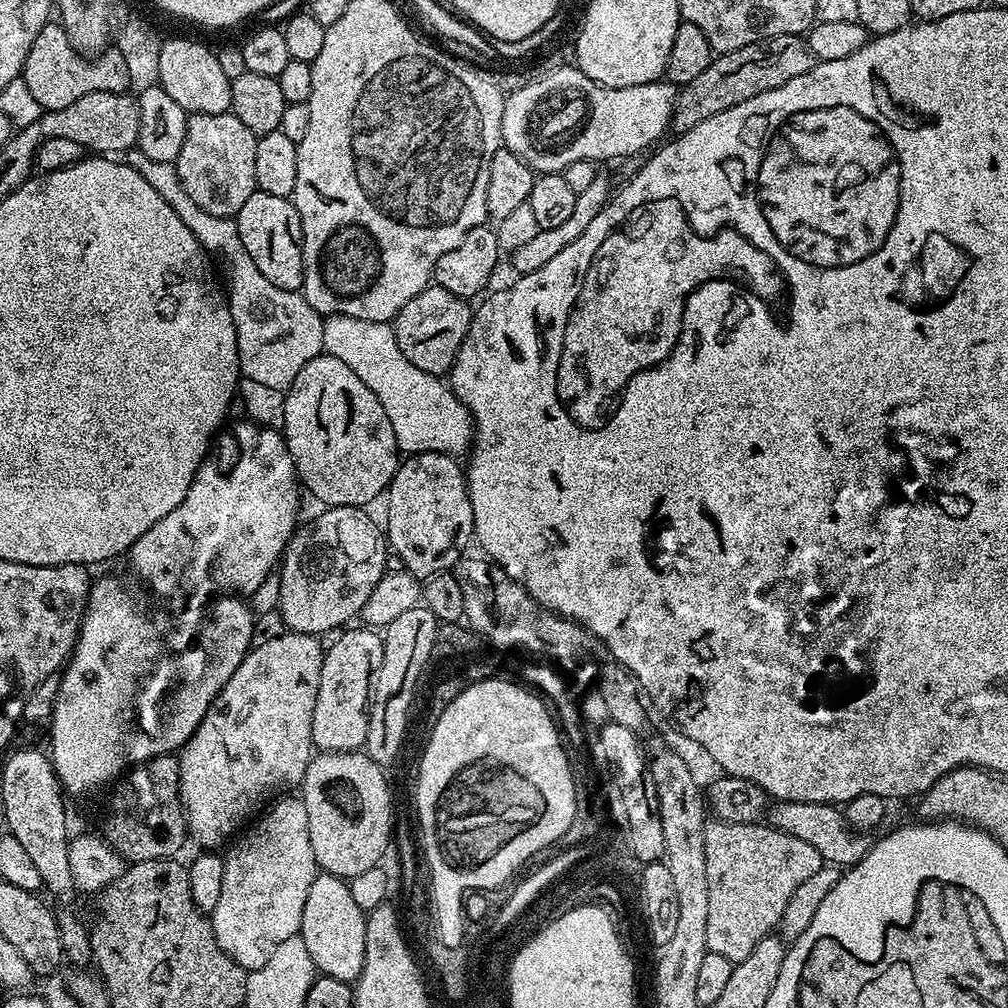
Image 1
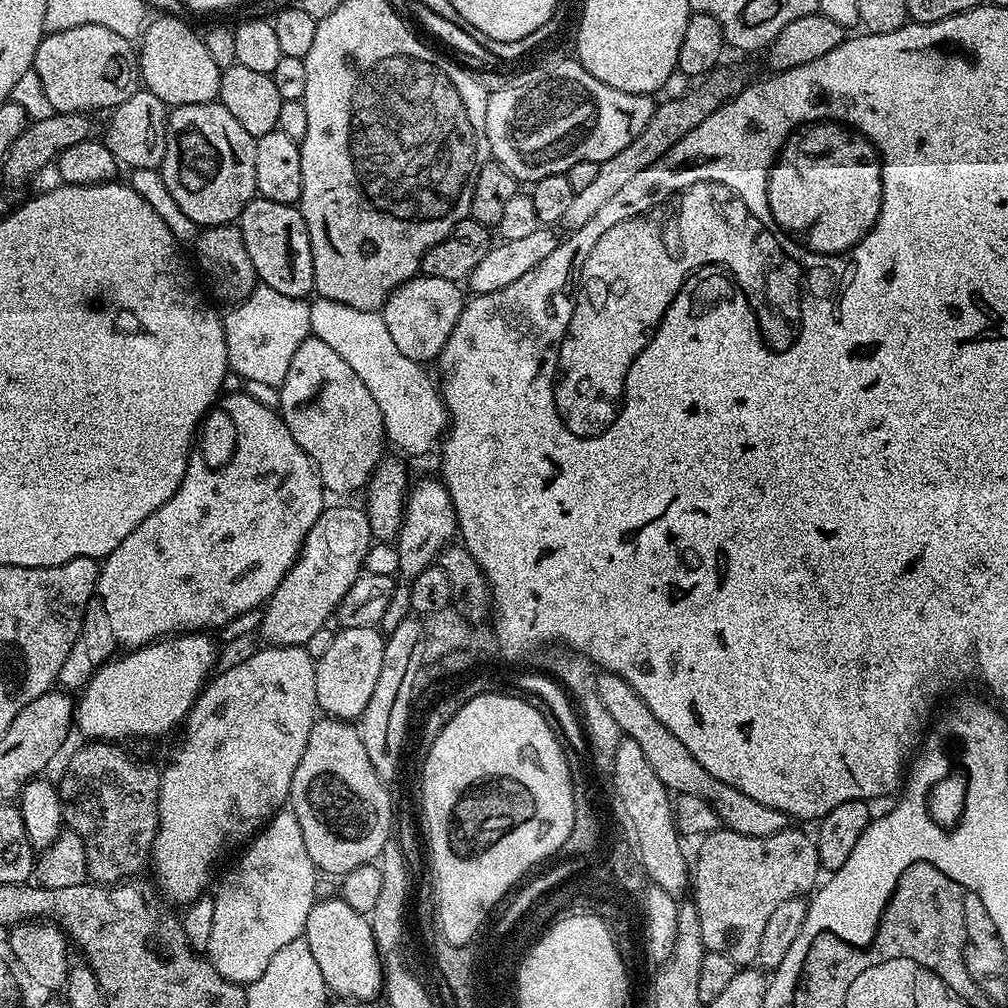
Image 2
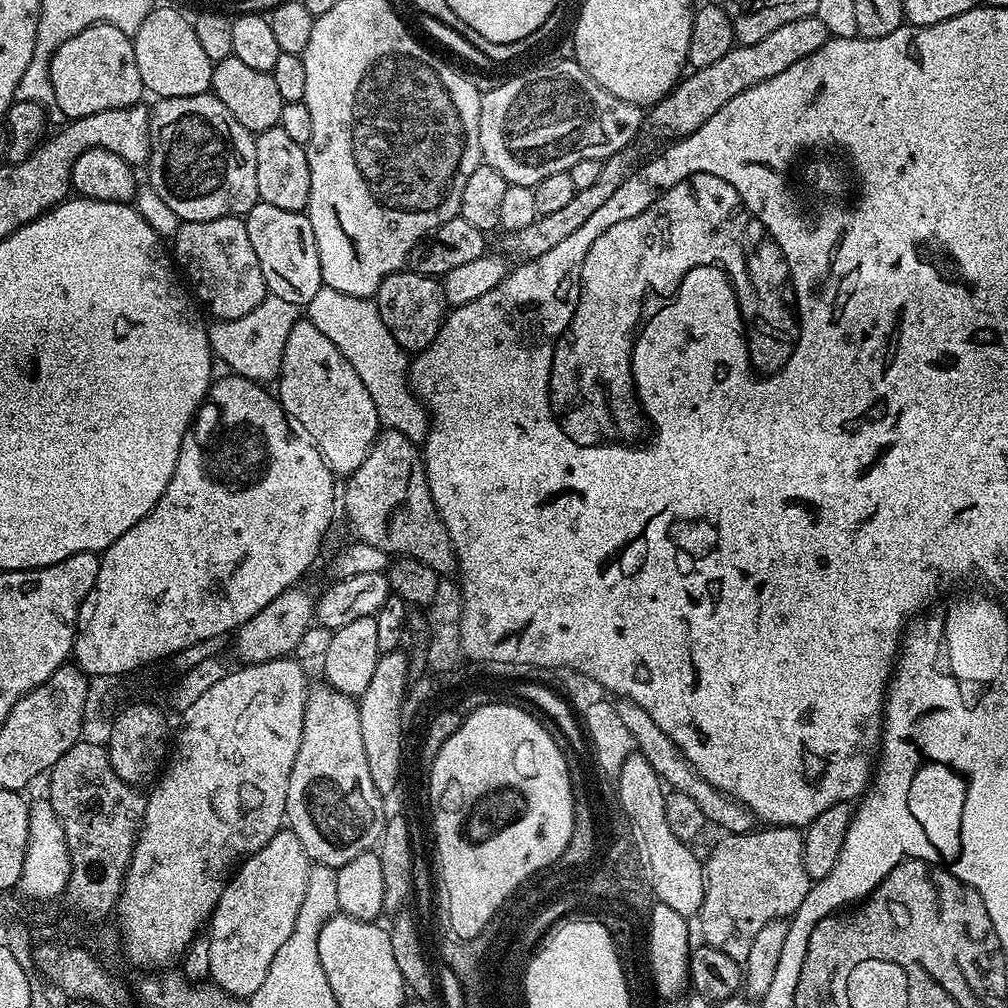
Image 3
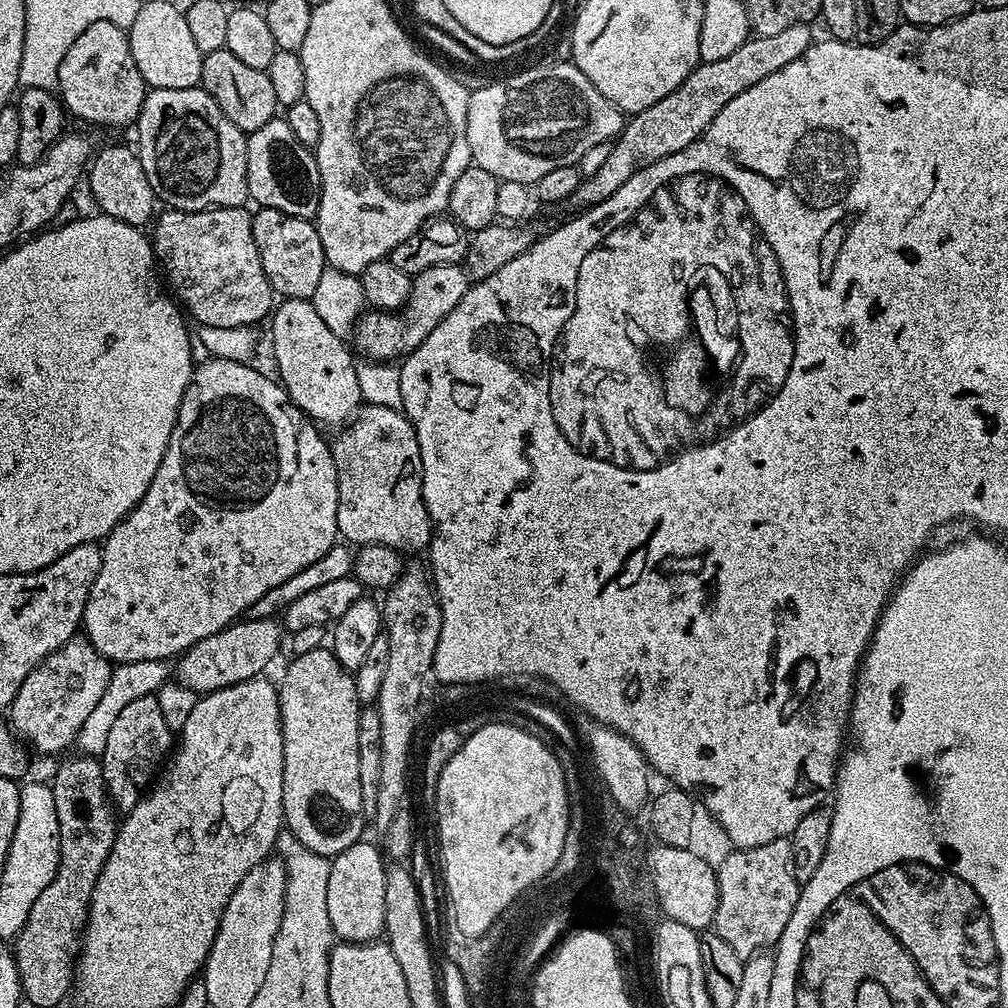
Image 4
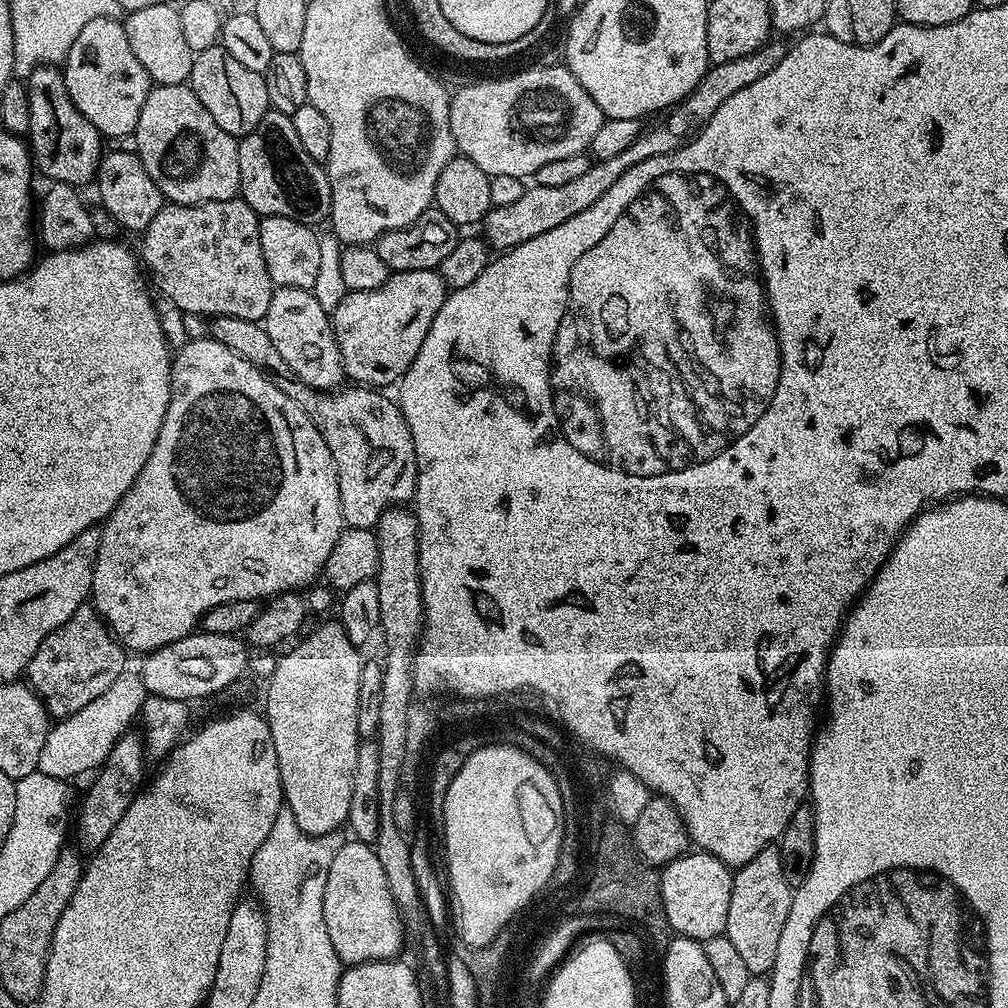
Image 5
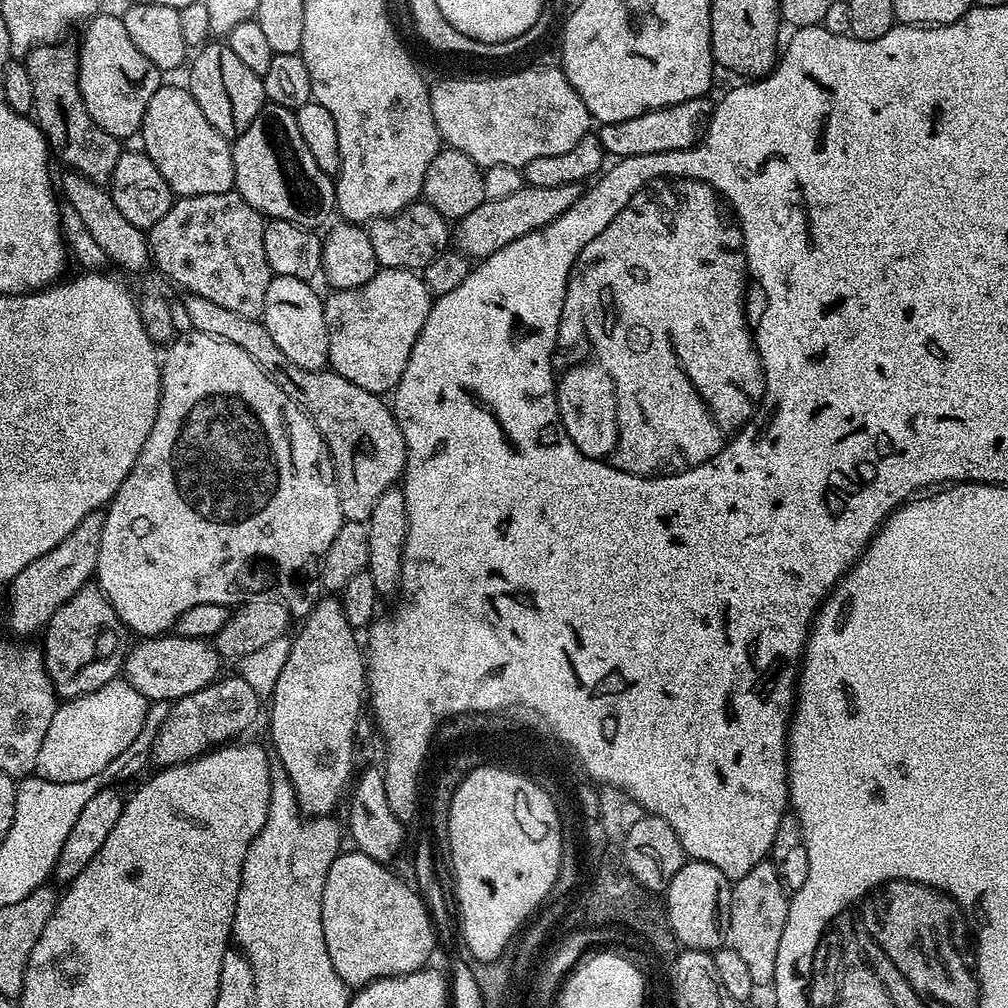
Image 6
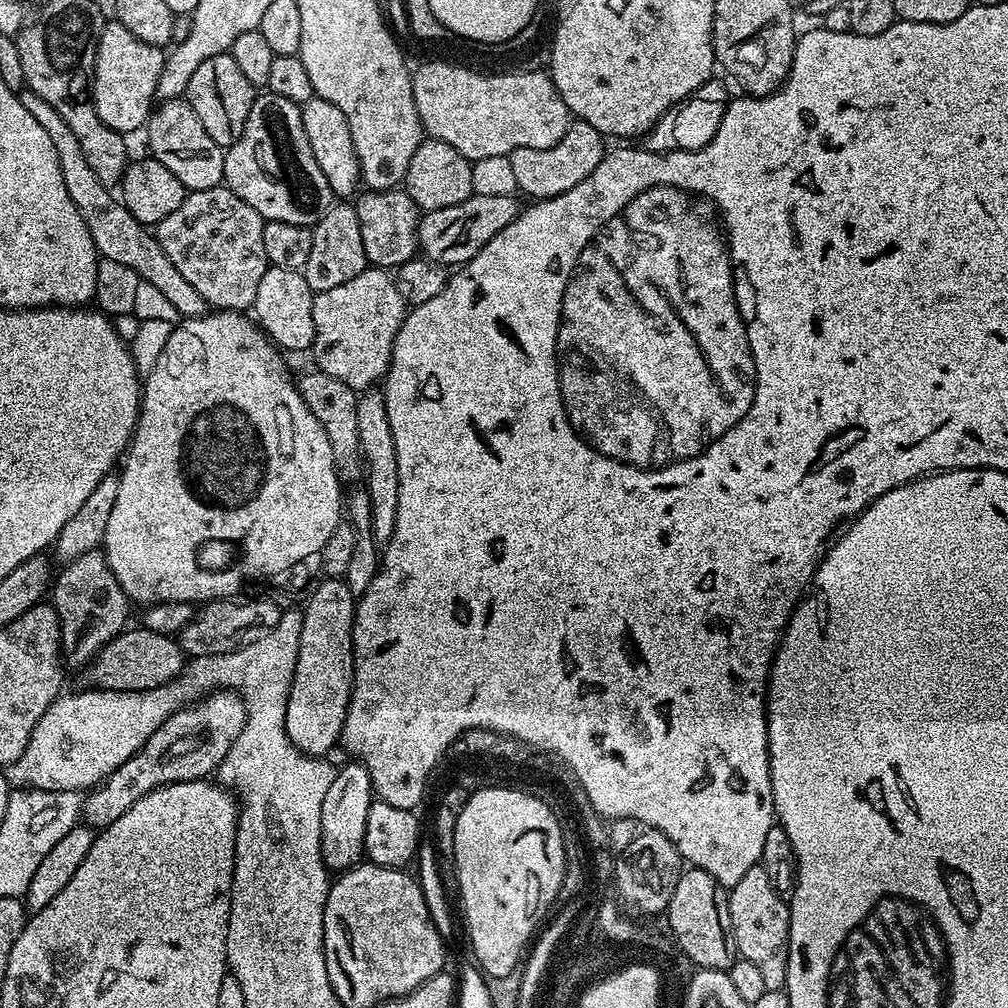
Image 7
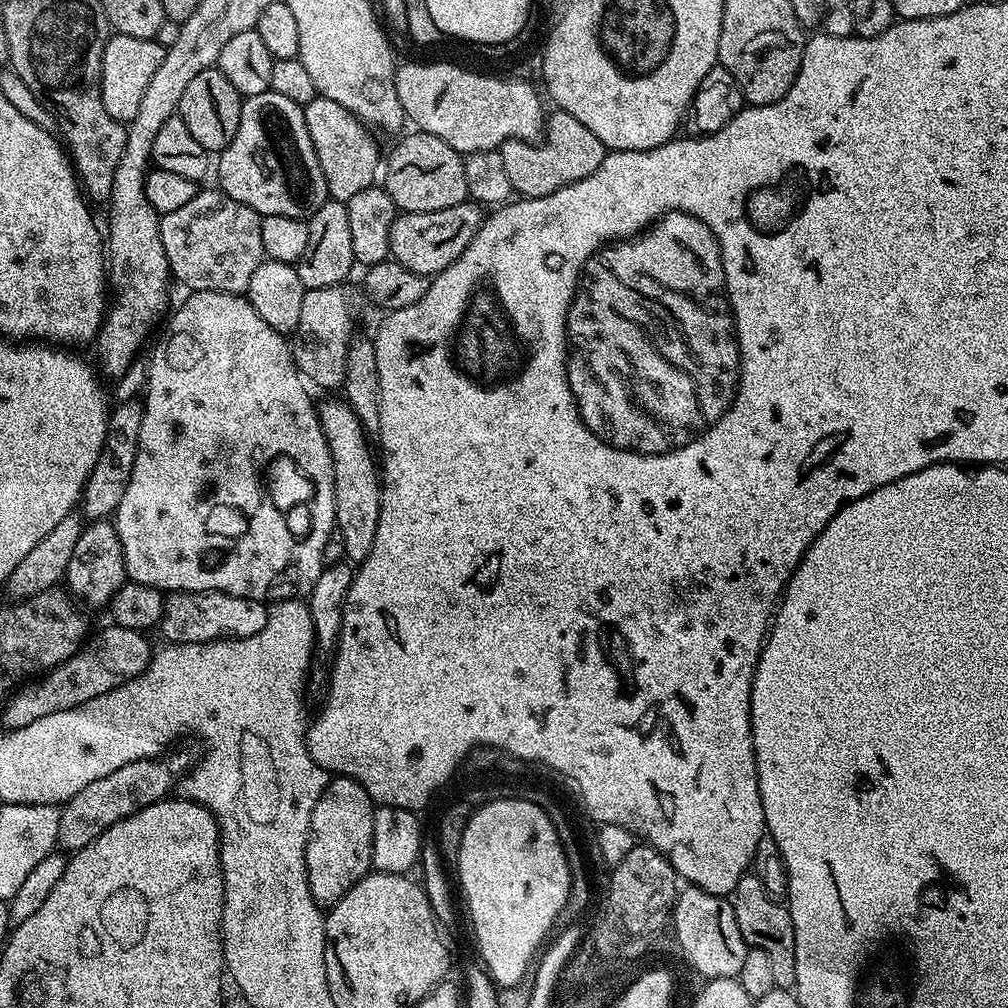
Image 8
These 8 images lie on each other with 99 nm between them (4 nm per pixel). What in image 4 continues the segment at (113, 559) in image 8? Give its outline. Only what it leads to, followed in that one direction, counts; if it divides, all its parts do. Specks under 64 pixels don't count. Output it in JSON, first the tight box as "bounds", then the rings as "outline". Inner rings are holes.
{"bounds":[10,638,113,753],"outline":[[[73,638],[54,654],[50,654],[37,668],[26,674],[26,682],[18,690],[10,709],[10,727],[33,753],[60,752],[72,748],[82,722],[98,706],[106,686],[110,686],[113,665],[87,638]]]}

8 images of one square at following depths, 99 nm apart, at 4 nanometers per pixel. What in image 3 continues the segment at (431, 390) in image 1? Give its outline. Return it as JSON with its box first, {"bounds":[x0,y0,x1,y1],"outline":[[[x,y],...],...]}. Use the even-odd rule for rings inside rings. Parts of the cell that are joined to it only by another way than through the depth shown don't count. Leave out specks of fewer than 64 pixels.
{"bounds":[306,286,430,446],"outline":[[[322,286],[318,290],[318,294],[314,294],[314,298],[310,298],[310,302],[306,305],[306,319],[314,326],[318,326],[318,330],[322,330],[322,334],[326,334],[326,338],[330,338],[330,342],[334,342],[334,346],[338,346],[338,350],[342,350],[342,358],[346,358],[346,362],[350,362],[350,366],[354,366],[358,378],[362,378],[362,386],[366,386],[370,398],[374,398],[374,406],[378,410],[381,425],[387,431],[402,434],[417,446],[423,445],[428,436],[430,423],[428,410],[417,400],[416,393],[409,385],[409,357],[404,349],[398,346],[398,342],[394,342],[394,334],[390,334],[390,330],[386,330],[386,322],[382,322],[382,314],[378,314],[375,299],[342,294],[342,290]]]}

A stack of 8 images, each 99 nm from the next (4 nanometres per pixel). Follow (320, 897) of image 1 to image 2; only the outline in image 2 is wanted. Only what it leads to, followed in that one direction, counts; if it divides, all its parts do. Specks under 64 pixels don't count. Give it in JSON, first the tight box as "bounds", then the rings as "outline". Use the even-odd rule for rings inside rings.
{"bounds":[303,898,384,1002],"outline":[[[332,898],[319,899],[312,905],[303,939],[308,941],[310,954],[318,961],[318,970],[322,970],[329,993],[345,1000],[371,1002],[381,995],[384,970],[369,917],[354,910],[342,898],[328,899]]]}

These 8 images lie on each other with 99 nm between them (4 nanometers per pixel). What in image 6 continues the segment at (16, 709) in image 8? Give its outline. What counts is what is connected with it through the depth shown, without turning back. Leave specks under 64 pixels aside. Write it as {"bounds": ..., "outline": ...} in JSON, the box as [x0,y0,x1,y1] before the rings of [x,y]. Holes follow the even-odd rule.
{"bounds":[123,634,222,702],"outline":[[[175,634],[144,638],[133,643],[124,657],[123,679],[134,690],[143,694],[149,702],[175,702],[202,690],[207,684],[215,684],[221,675],[222,657],[207,639],[195,640]]]}

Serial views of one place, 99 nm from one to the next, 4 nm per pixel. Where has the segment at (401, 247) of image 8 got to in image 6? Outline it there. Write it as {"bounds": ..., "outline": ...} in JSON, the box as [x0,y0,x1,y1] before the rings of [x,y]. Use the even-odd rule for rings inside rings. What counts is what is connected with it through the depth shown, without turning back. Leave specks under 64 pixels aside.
{"bounds":[454,184,582,258],"outline":[[[528,184],[522,190],[517,190],[511,198],[485,200],[478,210],[470,210],[462,219],[454,224],[454,244],[459,251],[469,258],[483,258],[502,250],[502,246],[510,246],[518,238],[546,226],[570,210],[574,202],[582,195],[579,184],[570,186],[534,186]]]}

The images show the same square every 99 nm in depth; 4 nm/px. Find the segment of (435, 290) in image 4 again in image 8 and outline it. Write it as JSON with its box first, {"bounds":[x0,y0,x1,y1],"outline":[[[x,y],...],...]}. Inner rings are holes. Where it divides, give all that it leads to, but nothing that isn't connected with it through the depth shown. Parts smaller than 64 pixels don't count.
{"bounds":[291,287,354,389],"outline":[[[343,287],[335,288],[309,288],[302,298],[302,314],[298,317],[298,326],[291,341],[292,359],[295,360],[301,377],[305,381],[317,384],[320,388],[339,389],[344,382],[346,374],[346,354],[352,345],[354,333],[352,333],[352,308],[348,305],[348,296]]]}

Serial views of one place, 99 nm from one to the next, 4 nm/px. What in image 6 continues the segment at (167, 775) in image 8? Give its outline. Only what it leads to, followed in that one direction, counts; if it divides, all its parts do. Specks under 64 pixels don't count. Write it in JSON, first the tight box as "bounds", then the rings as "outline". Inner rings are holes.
{"bounds":[153,674,261,768],"outline":[[[239,674],[226,676],[217,679],[215,684],[207,684],[202,690],[175,701],[169,707],[168,716],[153,742],[153,765],[169,768],[175,764],[184,764],[188,760],[203,756],[209,750],[215,750],[243,737],[240,735],[258,716],[261,697],[254,690],[254,686],[250,686],[250,682],[243,680]]]}

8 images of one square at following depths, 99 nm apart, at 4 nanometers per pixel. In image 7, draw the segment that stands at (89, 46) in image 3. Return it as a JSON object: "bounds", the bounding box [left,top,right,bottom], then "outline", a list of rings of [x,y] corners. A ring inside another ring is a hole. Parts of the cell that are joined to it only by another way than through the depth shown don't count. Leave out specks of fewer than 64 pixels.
{"bounds":[90,22,165,134],"outline":[[[108,22],[104,25],[104,33],[100,35],[100,45],[96,51],[96,67],[94,75],[90,80],[90,99],[96,106],[96,113],[108,126],[115,132],[129,134],[145,127],[148,123],[148,117],[154,111],[154,101],[156,100],[156,87],[158,78],[162,74],[165,53],[155,44],[142,42],[126,26],[119,22]]]}

